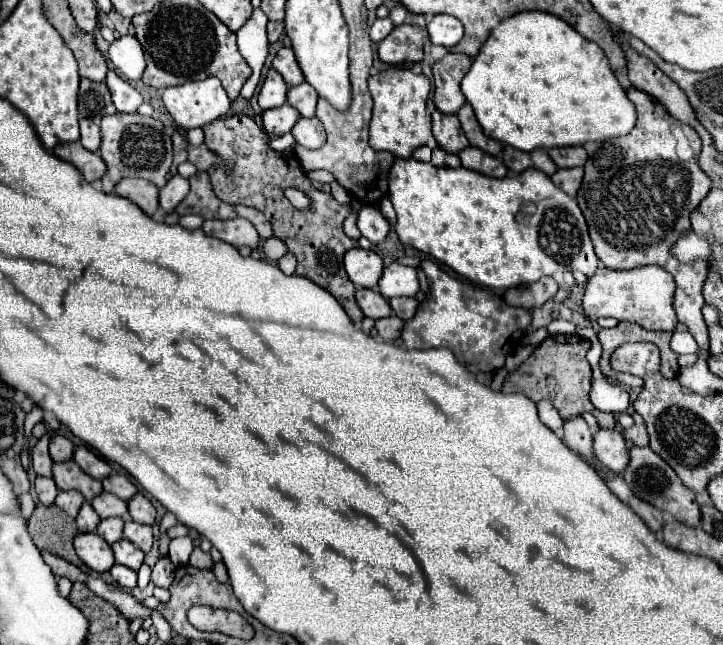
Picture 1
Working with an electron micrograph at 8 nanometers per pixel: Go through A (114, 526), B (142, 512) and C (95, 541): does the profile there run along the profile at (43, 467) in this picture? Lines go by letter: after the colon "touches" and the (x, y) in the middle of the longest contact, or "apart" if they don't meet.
A: apart
B: apart
C: apart

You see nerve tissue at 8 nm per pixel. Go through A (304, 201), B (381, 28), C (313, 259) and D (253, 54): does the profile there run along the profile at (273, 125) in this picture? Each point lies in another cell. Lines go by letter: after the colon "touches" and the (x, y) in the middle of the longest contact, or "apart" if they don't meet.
A: apart
B: apart
C: touches (267, 132)
D: apart

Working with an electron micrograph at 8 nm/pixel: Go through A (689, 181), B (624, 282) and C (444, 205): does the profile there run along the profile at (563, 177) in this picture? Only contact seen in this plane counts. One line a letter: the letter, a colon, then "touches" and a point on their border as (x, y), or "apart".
A: touches (581, 182)
B: apart
C: touches (561, 188)

